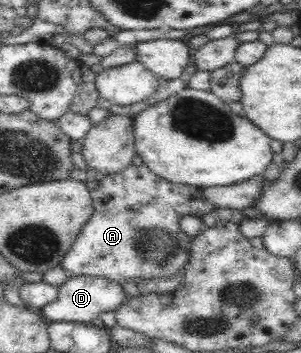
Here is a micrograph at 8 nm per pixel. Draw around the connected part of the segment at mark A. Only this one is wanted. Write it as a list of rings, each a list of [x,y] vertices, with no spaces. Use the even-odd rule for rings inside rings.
[[[147,165],[128,167],[116,173],[99,177],[99,185],[91,191],[92,208],[90,219],[82,226],[60,266],[70,276],[102,276],[122,285],[132,280],[136,285],[153,277],[170,277],[177,274],[190,259],[192,236],[180,230],[179,221],[183,216],[202,217],[214,213],[218,208],[202,198],[200,187],[166,181],[152,173]]]

